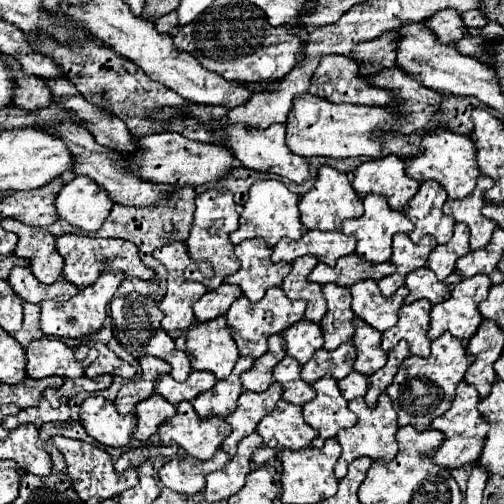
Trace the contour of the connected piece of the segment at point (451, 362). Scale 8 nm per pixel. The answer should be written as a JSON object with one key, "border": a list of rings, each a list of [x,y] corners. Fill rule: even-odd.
{"border":[[[443,333],[439,339],[431,343],[431,355],[427,359],[413,357],[413,355],[405,359],[403,365],[399,367],[395,381],[387,387],[387,395],[393,401],[393,409],[399,415],[399,425],[401,427],[413,425],[417,427],[417,431],[429,429],[431,421],[443,415],[451,407],[451,401],[455,397],[455,387],[463,381],[463,375],[471,359],[473,357],[465,353],[463,343],[449,333]],[[443,357],[449,357],[449,359],[443,359]]]}

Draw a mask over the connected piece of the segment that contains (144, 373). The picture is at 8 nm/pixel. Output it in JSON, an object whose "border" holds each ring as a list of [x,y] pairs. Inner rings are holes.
{"border":[[[141,357],[141,381],[149,381],[155,383],[159,379],[159,375],[165,375],[171,371],[169,363],[157,359],[157,357]]]}

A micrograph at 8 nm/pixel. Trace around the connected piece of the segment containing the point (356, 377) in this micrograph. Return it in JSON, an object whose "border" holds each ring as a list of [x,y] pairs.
{"border":[[[351,371],[345,379],[339,381],[339,389],[347,401],[363,397],[367,393],[367,375]]]}

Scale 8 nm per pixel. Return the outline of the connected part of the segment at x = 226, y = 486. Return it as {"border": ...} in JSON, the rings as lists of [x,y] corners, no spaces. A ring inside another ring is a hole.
{"border":[[[251,433],[241,439],[237,453],[231,457],[229,465],[221,471],[213,471],[207,475],[207,487],[205,487],[205,501],[223,501],[235,495],[245,485],[245,475],[251,471],[251,455],[263,447],[263,439],[259,433]]]}

